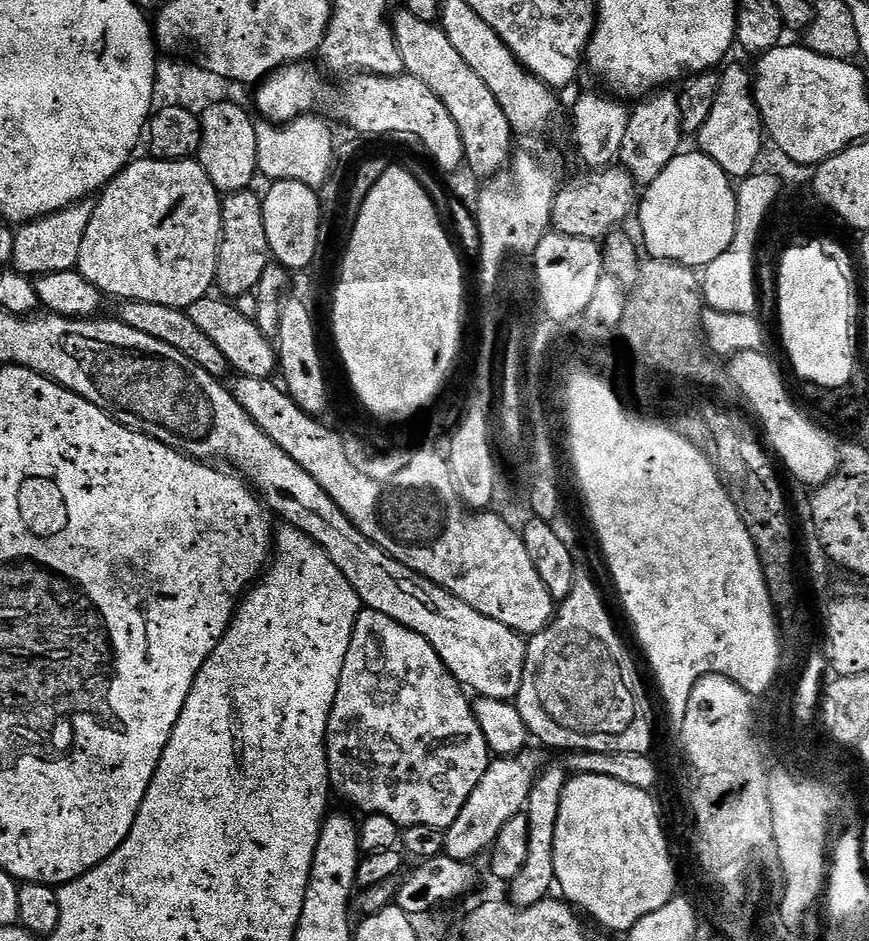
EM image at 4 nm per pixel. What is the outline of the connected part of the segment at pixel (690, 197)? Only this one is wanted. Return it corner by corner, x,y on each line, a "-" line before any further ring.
699,150
681,151
679,156
654,178
654,182
643,189
638,204
640,232
644,235
647,255
654,260
672,260
675,264
685,264
693,270
703,270
714,262
731,244
736,226
736,194
733,181
723,170

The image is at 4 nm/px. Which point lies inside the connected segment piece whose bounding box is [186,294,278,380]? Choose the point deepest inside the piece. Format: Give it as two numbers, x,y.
249,352

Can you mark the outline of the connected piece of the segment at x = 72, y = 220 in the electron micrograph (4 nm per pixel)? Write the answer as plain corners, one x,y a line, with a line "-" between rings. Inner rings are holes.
89,198
43,216
41,220
19,225
15,229
11,267
24,276
33,278
73,271
78,265
78,254
82,254
82,238
86,238
86,226
90,226
90,218
94,218
95,209
96,200

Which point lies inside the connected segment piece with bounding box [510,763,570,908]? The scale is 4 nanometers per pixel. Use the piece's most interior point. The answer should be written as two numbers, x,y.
536,878

